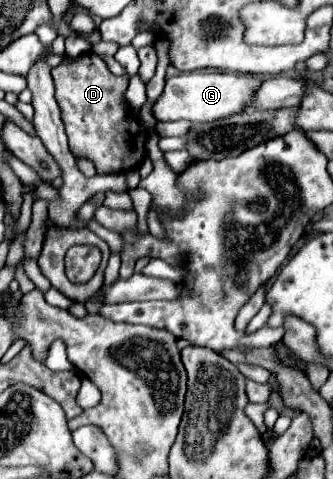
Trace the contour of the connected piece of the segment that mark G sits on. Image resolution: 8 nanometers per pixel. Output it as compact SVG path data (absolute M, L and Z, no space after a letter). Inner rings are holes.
M189 72L171 76L165 80L165 88L161 96L153 102L151 114L159 122L169 120L189 120L189 122L211 122L219 120L223 116L237 114L239 110L245 110L251 104L251 96L255 92L255 86L259 86L257 76L237 76L237 74L223 74L223 72Z

